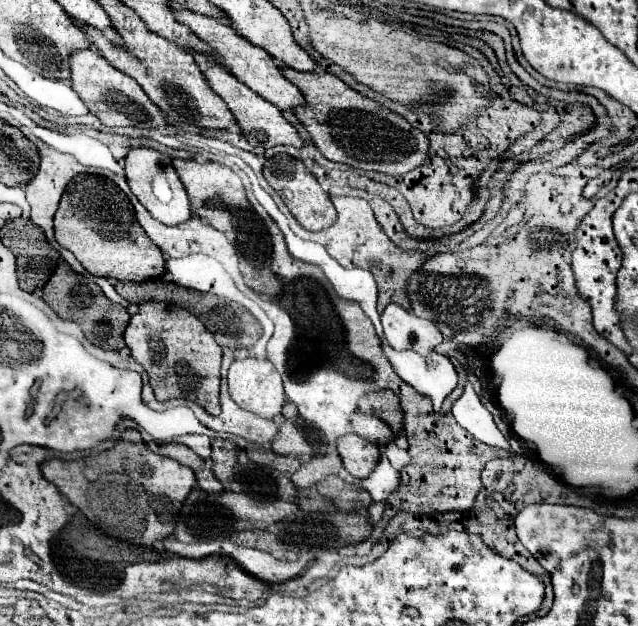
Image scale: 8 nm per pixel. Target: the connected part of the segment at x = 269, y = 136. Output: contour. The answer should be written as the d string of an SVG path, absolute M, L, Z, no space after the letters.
M221 66L207 68L205 70L205 80L225 100L225 104L231 108L233 116L237 118L237 122L239 122L239 126L243 130L243 136L253 146L263 146L263 148L273 148L273 146L279 146L279 144L287 144L287 146L295 146L295 148L303 148L305 146L305 142L301 140L297 130L283 118L283 114L281 114L281 110L277 106L273 106L271 102L267 102L265 98L255 94L251 88L247 88L243 82L239 82L225 68L221 68Z

